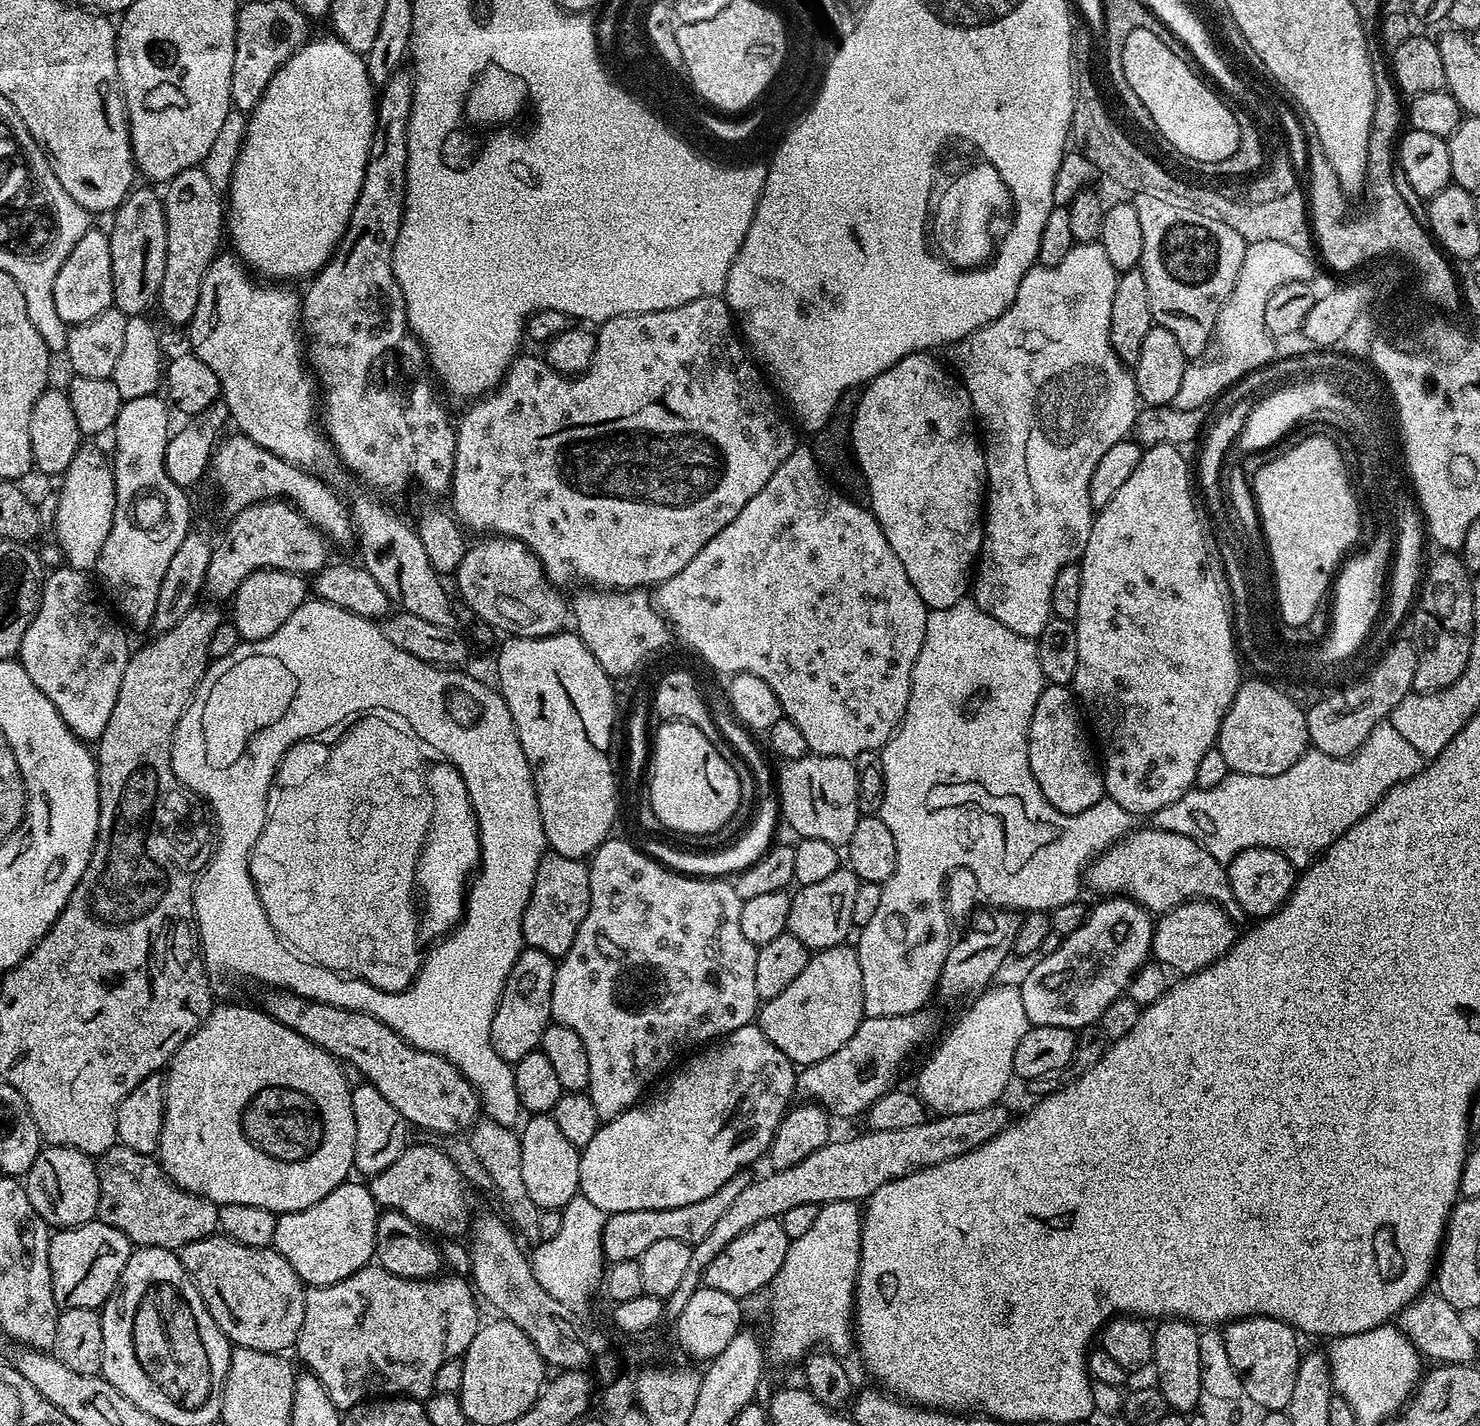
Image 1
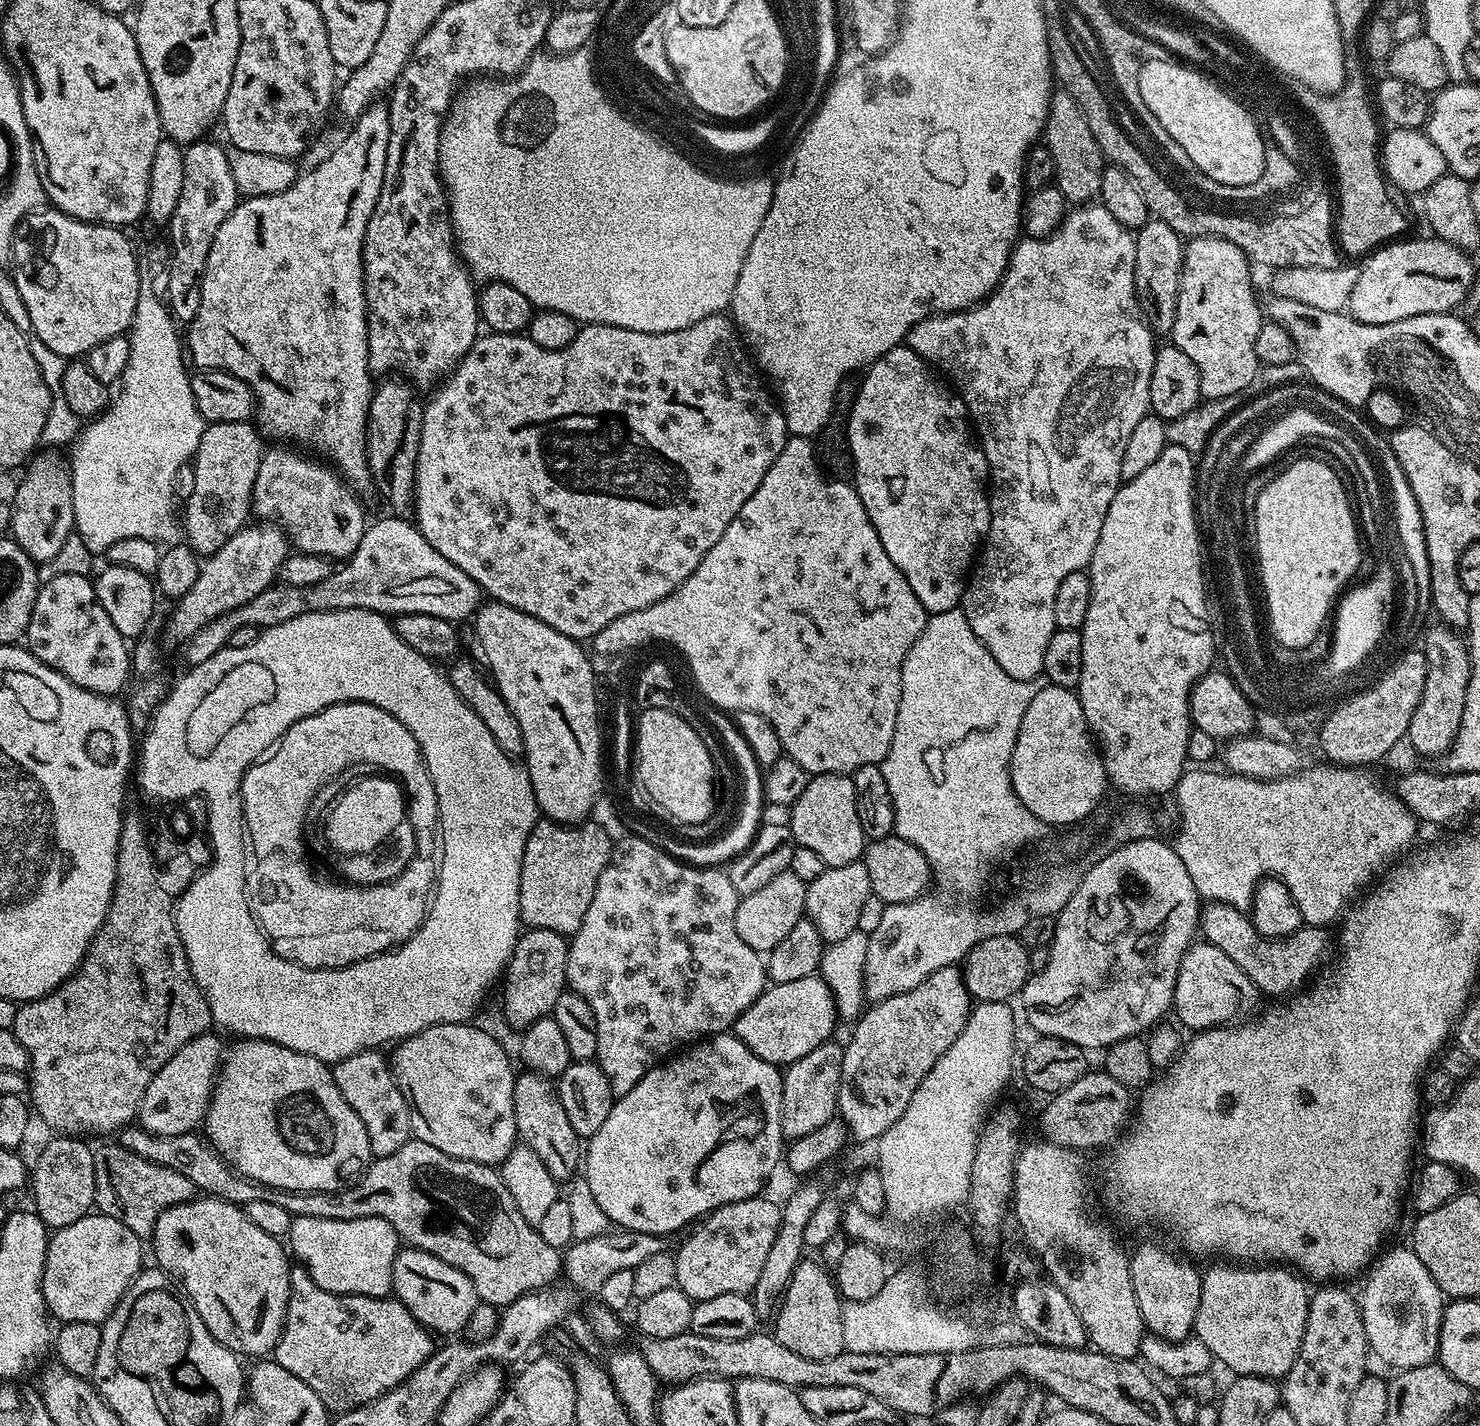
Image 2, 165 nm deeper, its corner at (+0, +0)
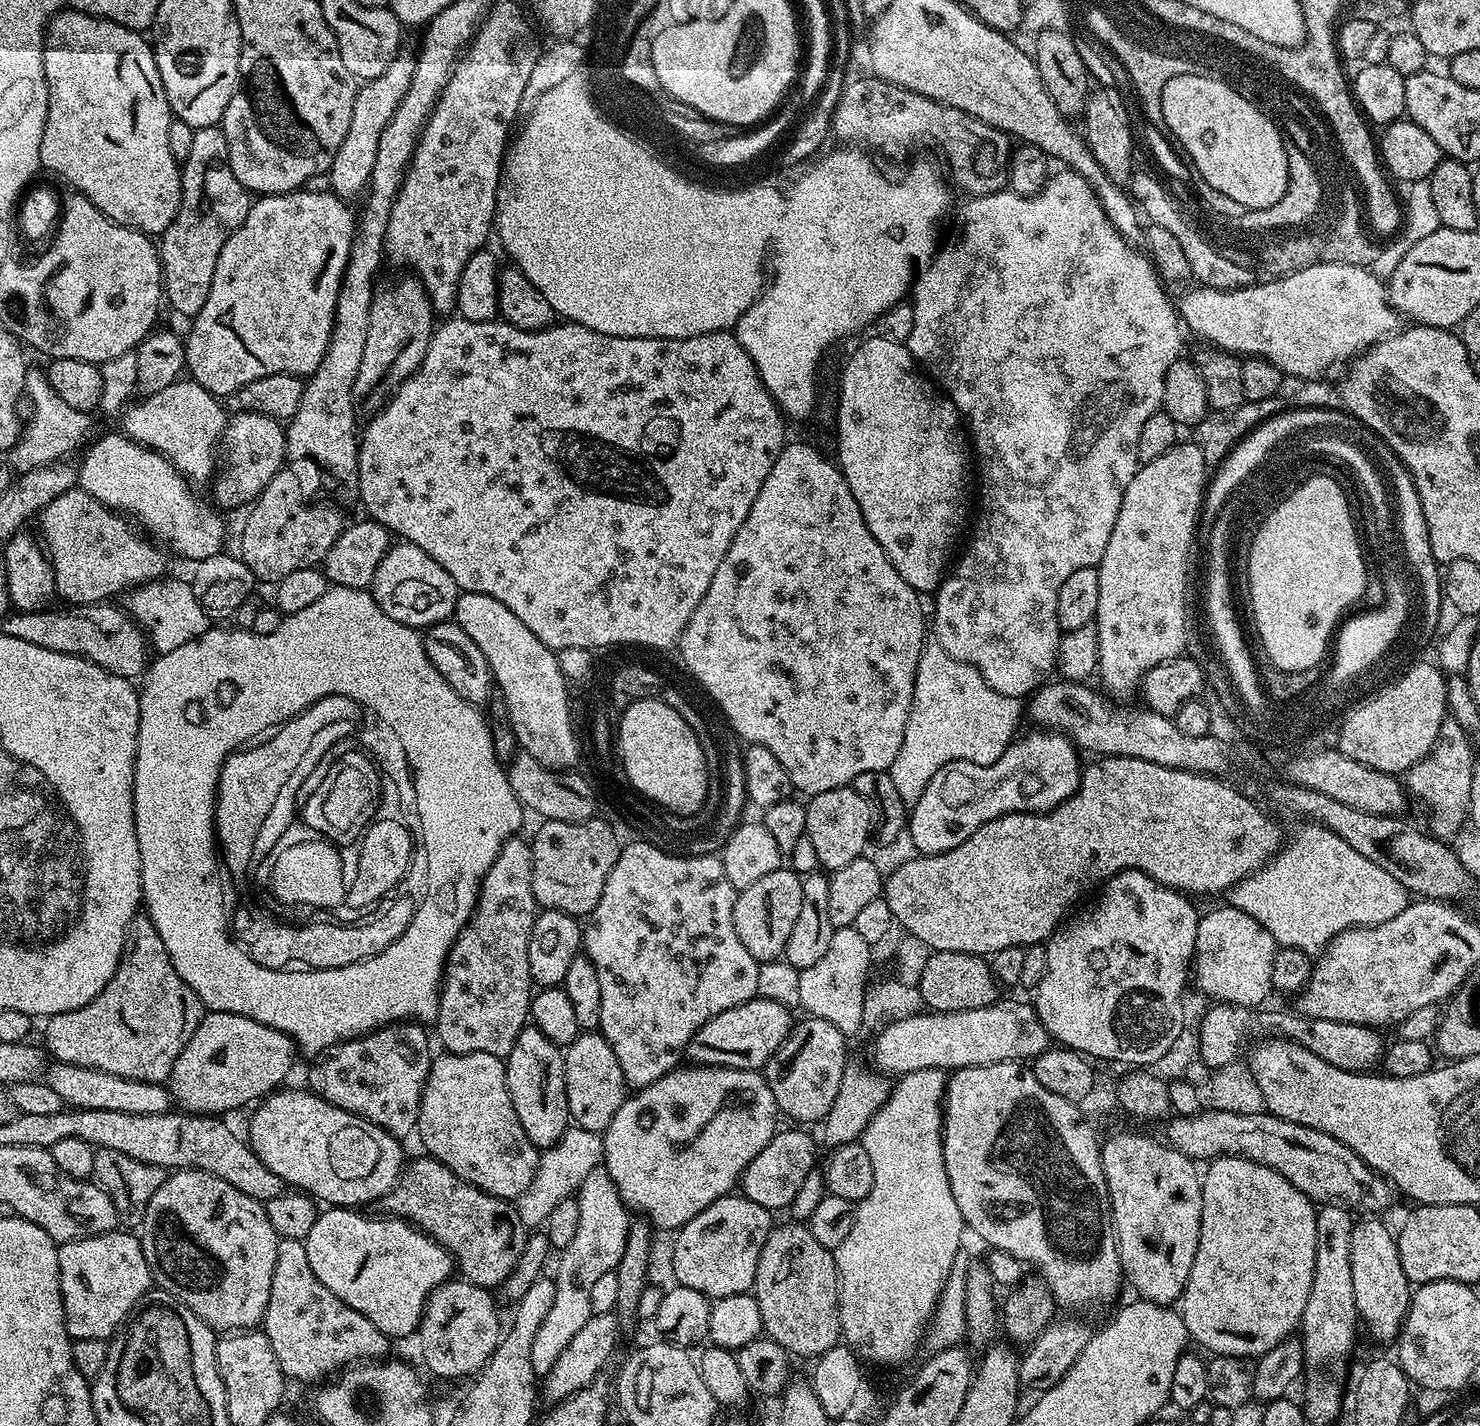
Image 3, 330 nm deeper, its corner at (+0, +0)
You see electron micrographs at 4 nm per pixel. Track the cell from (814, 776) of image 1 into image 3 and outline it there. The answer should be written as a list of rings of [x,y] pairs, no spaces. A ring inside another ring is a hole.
[[[850,786],[826,790],[807,801],[806,834],[810,842],[814,842],[821,869],[841,868],[865,855],[864,847],[868,844],[868,836],[870,840],[873,832],[874,809],[866,798],[862,798],[862,794]]]

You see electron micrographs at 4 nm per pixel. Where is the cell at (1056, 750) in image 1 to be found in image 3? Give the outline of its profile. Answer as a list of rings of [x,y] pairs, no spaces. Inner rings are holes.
[[[1036,730],[1033,736],[1022,736],[1013,739],[993,764],[955,760],[946,762],[930,778],[906,820],[906,832],[912,835],[917,853],[937,856],[949,852],[962,846],[974,830],[1007,812],[1051,812],[1074,795],[1082,775],[1081,753],[1076,745],[1055,730]]]

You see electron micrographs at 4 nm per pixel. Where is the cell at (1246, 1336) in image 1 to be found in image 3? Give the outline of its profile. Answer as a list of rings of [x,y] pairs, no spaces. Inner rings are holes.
[[[1218,1156],[1203,1169],[1200,1189],[1202,1190],[1202,1226],[1198,1238],[1198,1254],[1194,1254],[1194,1266],[1190,1266],[1190,1278],[1184,1287],[1184,1294],[1178,1301],[1178,1311],[1184,1319],[1189,1337],[1205,1348],[1203,1351],[1217,1356],[1238,1356],[1259,1358],[1265,1356],[1274,1346],[1289,1339],[1299,1329],[1300,1319],[1306,1310],[1306,1298],[1310,1298],[1310,1286],[1314,1282],[1314,1250],[1316,1249],[1317,1205],[1302,1194],[1282,1174],[1267,1168],[1245,1156]]]

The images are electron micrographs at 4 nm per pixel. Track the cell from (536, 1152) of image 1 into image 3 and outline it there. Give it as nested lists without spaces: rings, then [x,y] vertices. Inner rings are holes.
[[[525,1026],[506,1057],[504,1077],[510,1102],[514,1102],[514,1110],[518,1114],[518,1122],[522,1122],[522,1130],[526,1130],[526,1138],[541,1150],[557,1144],[570,1126],[561,1045],[550,1042],[542,1030]]]

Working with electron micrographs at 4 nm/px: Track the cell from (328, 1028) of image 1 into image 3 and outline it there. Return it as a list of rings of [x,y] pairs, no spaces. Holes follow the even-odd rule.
[[[494,1054],[437,1055],[424,1087],[416,1127],[424,1143],[423,1151],[432,1159],[445,1164],[458,1178],[470,1182],[478,1190],[512,1202],[515,1196],[523,1197],[530,1182],[534,1182],[541,1149],[526,1138],[526,1130],[522,1130],[522,1122],[518,1122],[514,1102],[510,1102],[504,1065],[505,1061]]]

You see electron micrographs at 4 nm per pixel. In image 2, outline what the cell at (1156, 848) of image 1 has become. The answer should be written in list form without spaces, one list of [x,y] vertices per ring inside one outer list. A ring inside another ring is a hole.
[[[1205,903],[1200,909],[1198,928],[1202,936],[1204,932],[1203,939],[1207,943],[1218,946],[1218,950],[1222,950],[1222,954],[1226,954],[1226,958],[1230,958],[1238,966],[1238,970],[1242,970],[1242,974],[1246,974],[1246,978],[1250,978],[1250,982],[1254,982],[1257,992],[1265,997],[1276,996],[1272,998],[1288,998],[1299,993],[1317,975],[1315,972],[1323,966],[1324,959],[1328,956],[1328,947],[1331,944],[1333,947],[1334,944],[1333,937],[1332,940],[1328,937],[1329,929],[1324,926],[1301,926],[1294,934],[1283,938],[1263,936],[1241,909],[1229,904]]]

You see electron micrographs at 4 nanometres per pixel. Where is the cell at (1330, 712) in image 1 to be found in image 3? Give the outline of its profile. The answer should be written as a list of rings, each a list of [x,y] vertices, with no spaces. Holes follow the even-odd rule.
[[[1413,663],[1407,679],[1365,704],[1359,712],[1343,715],[1348,720],[1338,751],[1374,770],[1403,774],[1413,768],[1436,744],[1442,722],[1449,715],[1448,681],[1432,664]]]

